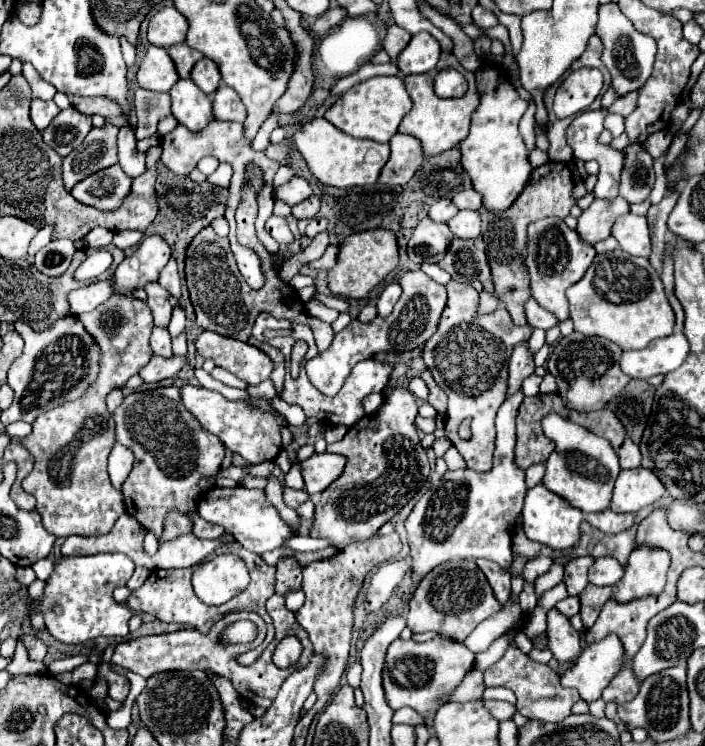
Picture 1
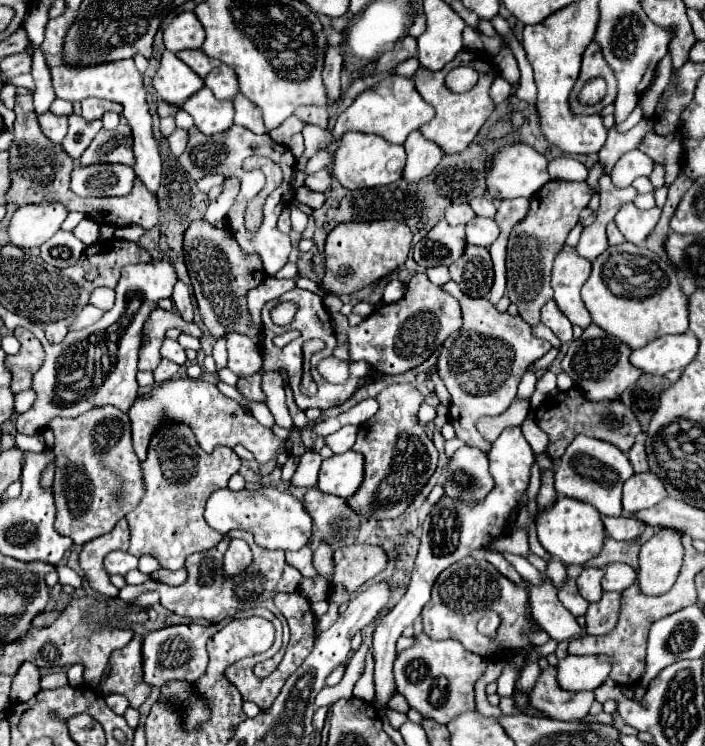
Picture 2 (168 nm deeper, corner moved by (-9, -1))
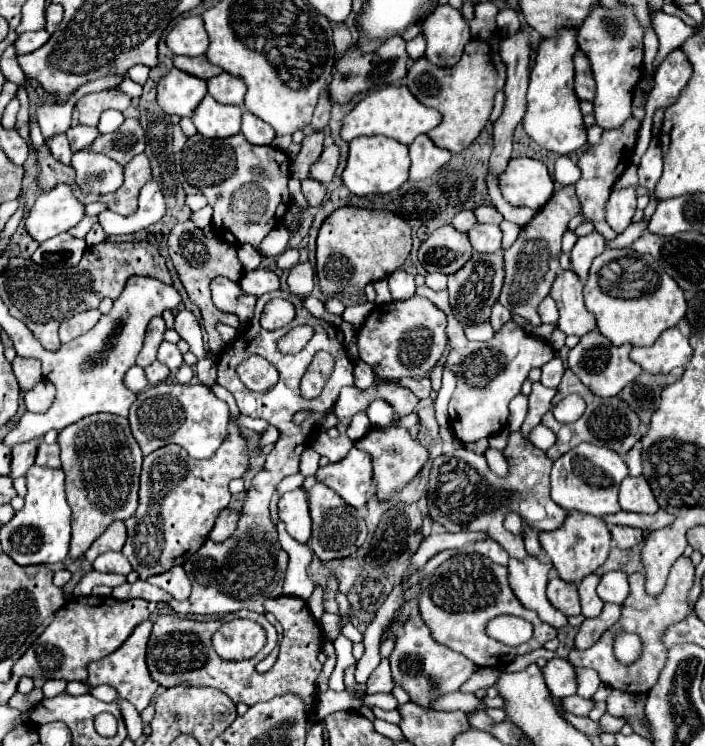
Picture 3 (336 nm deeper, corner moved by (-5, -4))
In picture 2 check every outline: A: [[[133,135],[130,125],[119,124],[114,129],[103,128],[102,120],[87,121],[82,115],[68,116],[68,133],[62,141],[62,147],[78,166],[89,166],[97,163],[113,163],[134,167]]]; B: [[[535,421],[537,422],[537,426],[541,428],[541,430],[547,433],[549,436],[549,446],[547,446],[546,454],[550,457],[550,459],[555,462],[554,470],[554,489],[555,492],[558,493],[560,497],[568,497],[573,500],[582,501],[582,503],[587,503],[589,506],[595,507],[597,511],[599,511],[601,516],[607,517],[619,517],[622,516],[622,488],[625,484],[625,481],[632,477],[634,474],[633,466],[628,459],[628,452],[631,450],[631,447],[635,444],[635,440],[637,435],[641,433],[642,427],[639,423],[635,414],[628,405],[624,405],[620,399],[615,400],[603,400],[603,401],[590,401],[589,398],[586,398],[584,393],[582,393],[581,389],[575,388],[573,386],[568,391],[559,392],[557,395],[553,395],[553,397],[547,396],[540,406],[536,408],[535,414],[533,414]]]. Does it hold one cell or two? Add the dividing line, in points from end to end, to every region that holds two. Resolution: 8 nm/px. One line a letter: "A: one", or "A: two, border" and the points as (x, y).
A: two, border (102, 128), (94, 135), (77, 162)
B: two, border (627, 454), (611, 442), (579, 434), (566, 447), (555, 463)

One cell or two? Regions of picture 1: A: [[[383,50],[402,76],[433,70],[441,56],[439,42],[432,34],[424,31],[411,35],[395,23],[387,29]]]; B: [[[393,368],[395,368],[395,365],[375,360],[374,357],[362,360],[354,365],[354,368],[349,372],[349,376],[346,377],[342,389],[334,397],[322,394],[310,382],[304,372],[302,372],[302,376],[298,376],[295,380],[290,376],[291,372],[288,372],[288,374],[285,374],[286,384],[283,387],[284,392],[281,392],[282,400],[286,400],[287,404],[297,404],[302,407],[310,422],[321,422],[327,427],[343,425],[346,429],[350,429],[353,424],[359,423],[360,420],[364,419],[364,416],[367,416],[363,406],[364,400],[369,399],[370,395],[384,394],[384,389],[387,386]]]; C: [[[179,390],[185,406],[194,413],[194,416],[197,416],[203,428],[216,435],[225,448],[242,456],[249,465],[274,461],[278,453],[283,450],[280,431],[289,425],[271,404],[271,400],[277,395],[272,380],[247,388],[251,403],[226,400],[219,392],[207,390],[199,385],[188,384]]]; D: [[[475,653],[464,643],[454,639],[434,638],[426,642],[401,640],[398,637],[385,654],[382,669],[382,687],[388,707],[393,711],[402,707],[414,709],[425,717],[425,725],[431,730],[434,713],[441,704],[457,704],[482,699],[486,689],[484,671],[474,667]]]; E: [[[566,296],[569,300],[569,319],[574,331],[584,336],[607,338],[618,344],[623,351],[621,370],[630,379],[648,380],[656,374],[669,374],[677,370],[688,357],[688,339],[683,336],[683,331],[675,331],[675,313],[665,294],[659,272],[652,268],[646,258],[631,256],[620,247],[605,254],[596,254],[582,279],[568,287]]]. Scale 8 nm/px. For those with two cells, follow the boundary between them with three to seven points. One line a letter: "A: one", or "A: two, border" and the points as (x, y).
A: two, border (412, 35), (408, 43), (397, 54), (394, 62)
B: one
C: one
D: two, border (473, 666), (448, 694), (445, 699), (446, 701)
E: two, border (674, 331), (665, 337), (654, 339), (641, 349), (623, 351)

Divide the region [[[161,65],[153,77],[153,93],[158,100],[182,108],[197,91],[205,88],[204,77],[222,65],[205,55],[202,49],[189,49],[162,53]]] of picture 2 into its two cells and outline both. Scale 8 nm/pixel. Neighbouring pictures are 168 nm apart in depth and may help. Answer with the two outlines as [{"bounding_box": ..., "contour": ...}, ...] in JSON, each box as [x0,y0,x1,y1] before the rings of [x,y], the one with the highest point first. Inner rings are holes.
[{"bounding_box":[175,49,222,78],"contour":[[[202,49],[178,51],[175,55],[201,78],[207,77],[211,70],[222,65],[218,60],[205,55]]]},{"bounding_box":[152,50,205,108],"contour":[[[165,50],[162,54],[161,65],[152,80],[153,93],[158,100],[182,108],[189,97],[205,88],[204,78],[198,77],[172,51]]]}]

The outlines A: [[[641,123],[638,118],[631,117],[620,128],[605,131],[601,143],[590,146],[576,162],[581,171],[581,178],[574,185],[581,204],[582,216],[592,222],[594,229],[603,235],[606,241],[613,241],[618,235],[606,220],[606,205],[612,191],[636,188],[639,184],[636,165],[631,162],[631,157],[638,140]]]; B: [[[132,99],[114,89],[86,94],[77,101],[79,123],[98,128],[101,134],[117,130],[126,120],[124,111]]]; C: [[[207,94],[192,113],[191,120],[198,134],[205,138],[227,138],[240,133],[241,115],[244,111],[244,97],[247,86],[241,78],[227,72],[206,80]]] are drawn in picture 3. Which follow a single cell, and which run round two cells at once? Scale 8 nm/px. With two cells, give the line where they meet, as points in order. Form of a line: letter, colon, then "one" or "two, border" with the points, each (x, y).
A: two, border (631, 162), (615, 180), (611, 188), (612, 190)
B: two, border (123, 113), (114, 108), (105, 109), (99, 115), (96, 123), (97, 126)
C: two, border (207, 93), (220, 103), (239, 105), (242, 108)

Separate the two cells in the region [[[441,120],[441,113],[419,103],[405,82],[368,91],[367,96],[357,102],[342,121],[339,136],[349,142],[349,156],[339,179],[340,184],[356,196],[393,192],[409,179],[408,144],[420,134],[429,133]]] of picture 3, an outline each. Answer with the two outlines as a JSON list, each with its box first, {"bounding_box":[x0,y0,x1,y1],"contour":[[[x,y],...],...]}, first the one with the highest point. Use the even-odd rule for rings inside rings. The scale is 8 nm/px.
[{"bounding_box":[339,82,441,145],"contour":[[[405,82],[400,85],[387,84],[379,89],[368,91],[367,96],[357,102],[357,105],[344,116],[339,136],[349,142],[359,136],[381,135],[397,140],[400,144],[408,145],[413,143],[413,140],[420,134],[427,134],[437,127],[441,120],[441,113],[419,103]]]},{"bounding_box":[339,135,410,196],"contour":[[[381,135],[359,136],[349,141],[347,166],[339,179],[348,192],[356,196],[387,194],[399,188],[409,179],[410,157],[408,145],[400,144]]]}]

